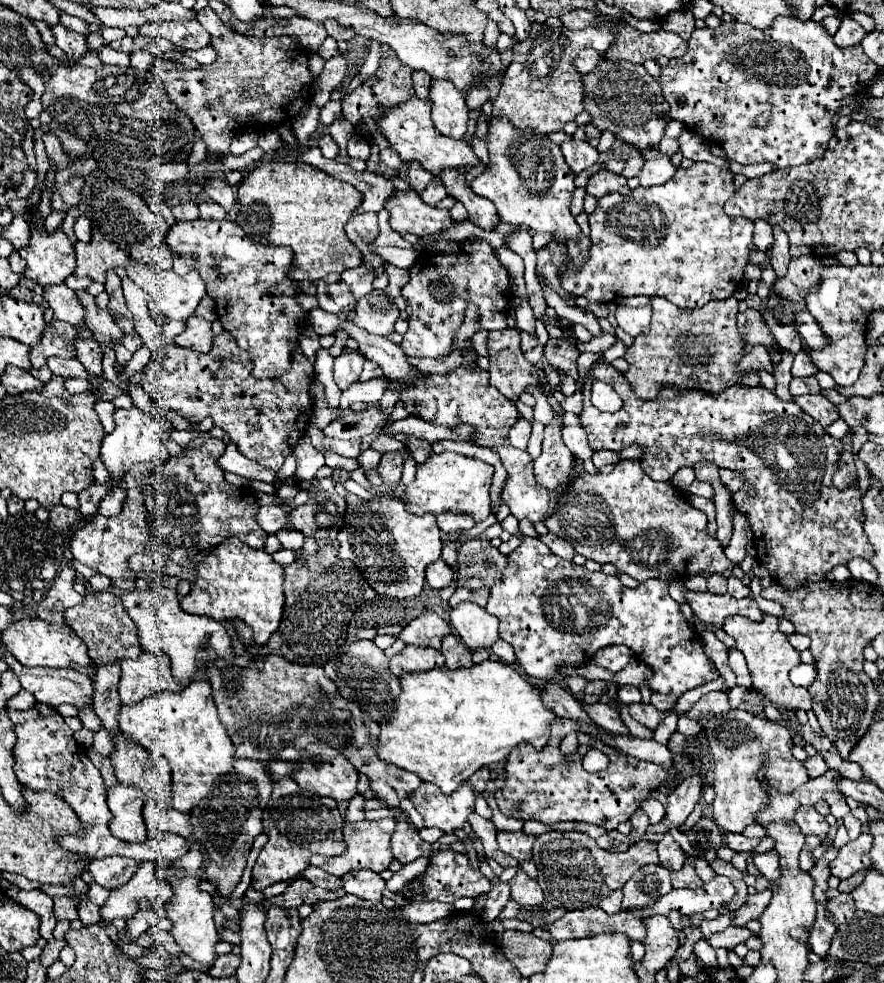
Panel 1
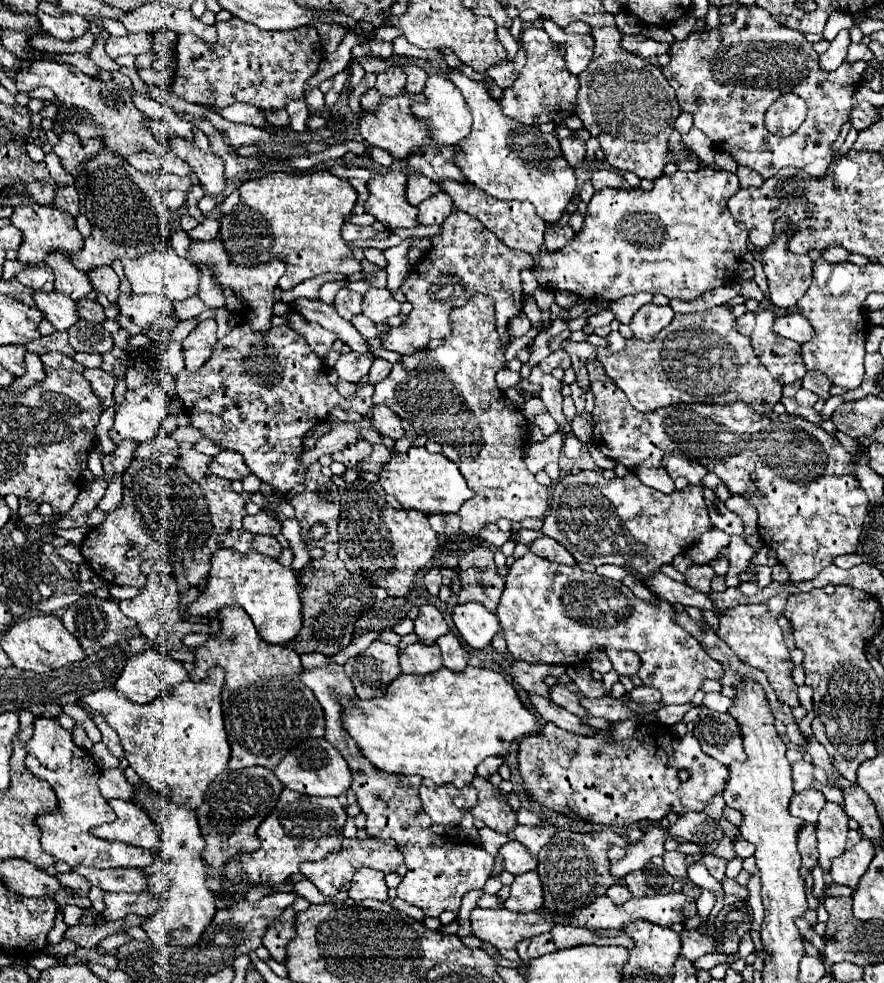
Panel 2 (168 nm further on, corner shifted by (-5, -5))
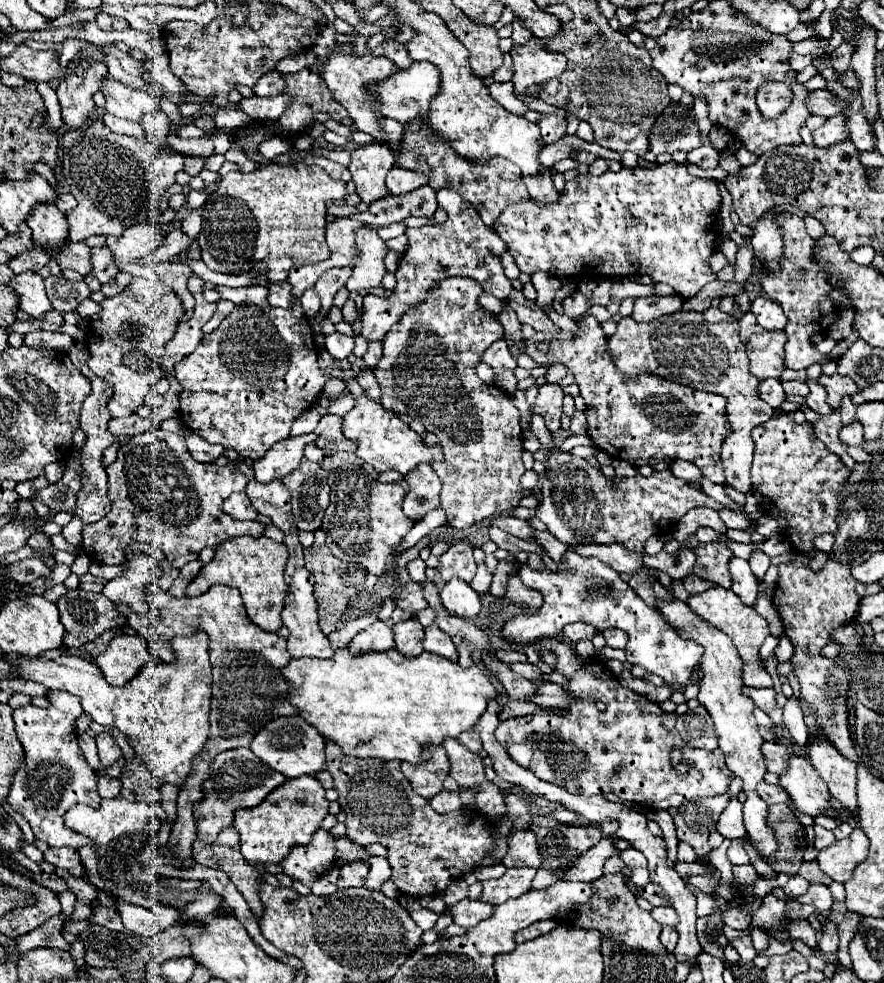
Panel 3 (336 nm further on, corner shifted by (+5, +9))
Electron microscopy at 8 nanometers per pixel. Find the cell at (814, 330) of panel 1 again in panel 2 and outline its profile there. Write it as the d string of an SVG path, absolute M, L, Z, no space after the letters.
M799 312L783 316L783 318L775 318L773 328L775 328L775 334L779 334L779 336L783 336L787 340L795 340L799 344L809 342L811 336L813 336L811 324Z

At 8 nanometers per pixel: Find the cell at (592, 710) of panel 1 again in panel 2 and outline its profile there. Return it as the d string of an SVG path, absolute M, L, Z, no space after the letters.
M555 684L555 686L551 686L551 700L553 700L557 706L561 706L561 708L573 712L573 714L579 716L579 718L589 716L589 714L585 712L585 708L581 708L579 698L577 698L573 692L569 692L563 684Z

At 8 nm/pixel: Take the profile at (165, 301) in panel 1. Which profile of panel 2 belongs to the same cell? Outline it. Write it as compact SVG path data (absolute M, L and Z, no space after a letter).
M155 244L147 256L139 256L137 260L123 258L125 276L131 282L131 290L135 294L155 294L155 288L161 288L161 294L167 296L171 302L187 300L191 296L197 296L197 284L199 284L199 270L195 264L191 264L185 258L179 258L171 244Z

